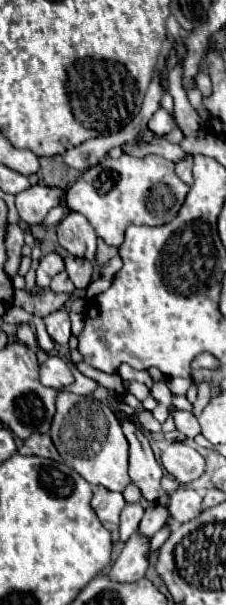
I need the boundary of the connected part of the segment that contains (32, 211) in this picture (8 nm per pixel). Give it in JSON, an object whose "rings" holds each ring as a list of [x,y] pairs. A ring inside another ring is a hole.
{"rings":[[[38,183],[16,195],[16,209],[24,223],[40,225],[46,213],[62,203],[62,197],[64,191],[60,187],[48,187]]]}

